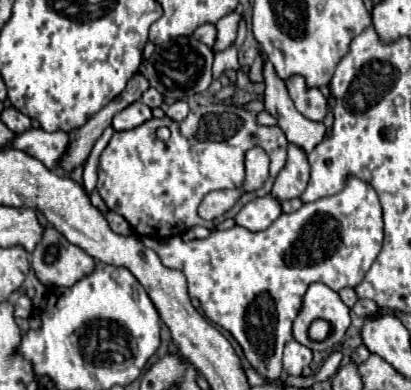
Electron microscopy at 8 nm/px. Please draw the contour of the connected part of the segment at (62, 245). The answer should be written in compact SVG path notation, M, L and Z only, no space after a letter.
M38 212L42 240L32 252L32 268L36 278L46 286L74 286L84 274L92 272L94 258L70 244L52 224Z

